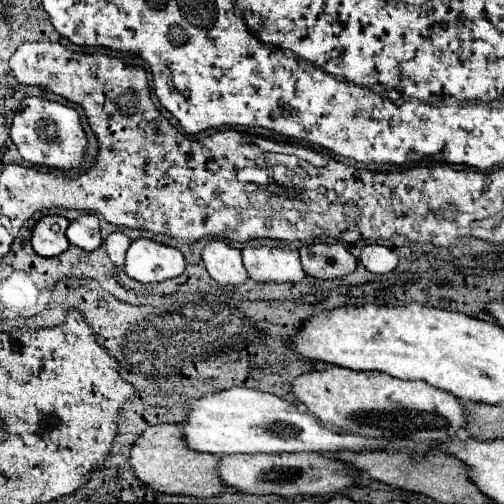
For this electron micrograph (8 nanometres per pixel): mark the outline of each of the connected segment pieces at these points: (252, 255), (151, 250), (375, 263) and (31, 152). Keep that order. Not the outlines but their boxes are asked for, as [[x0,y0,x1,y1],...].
[[243,246,305,282],[125,238,185,284],[359,244,397,274],[11,98,87,170]]

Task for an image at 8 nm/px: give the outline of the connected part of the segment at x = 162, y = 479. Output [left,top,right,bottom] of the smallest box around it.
[129,424,227,498]

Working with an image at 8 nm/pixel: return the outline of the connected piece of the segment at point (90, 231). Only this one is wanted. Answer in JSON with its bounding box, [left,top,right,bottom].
[67,214,101,250]

